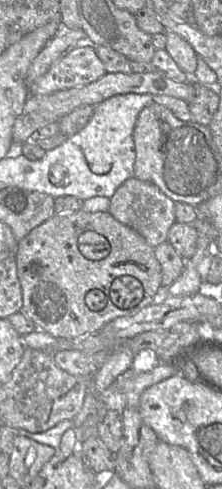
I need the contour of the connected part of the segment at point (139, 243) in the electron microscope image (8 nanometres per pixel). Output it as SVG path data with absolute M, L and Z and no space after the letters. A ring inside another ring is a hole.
M108 211L55 214L18 241L16 263L23 295L20 313L33 321L38 330L58 339L97 333L117 318L134 315L153 303L162 285L162 268L154 247Z

